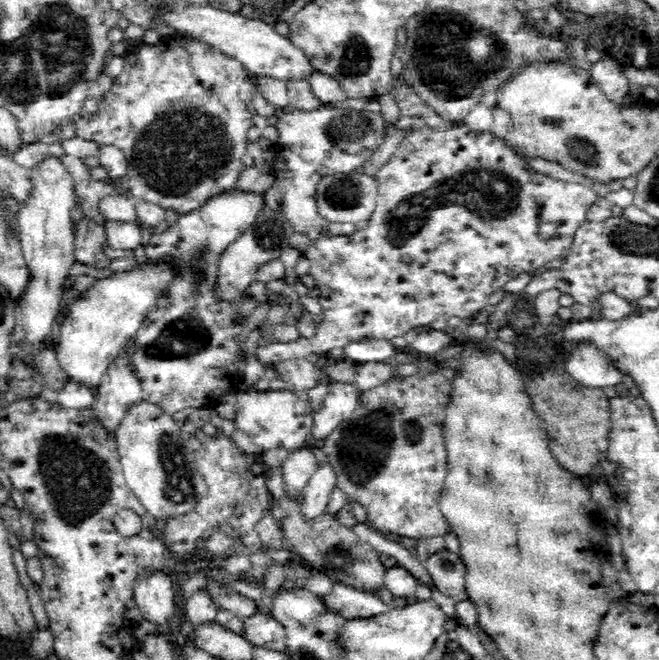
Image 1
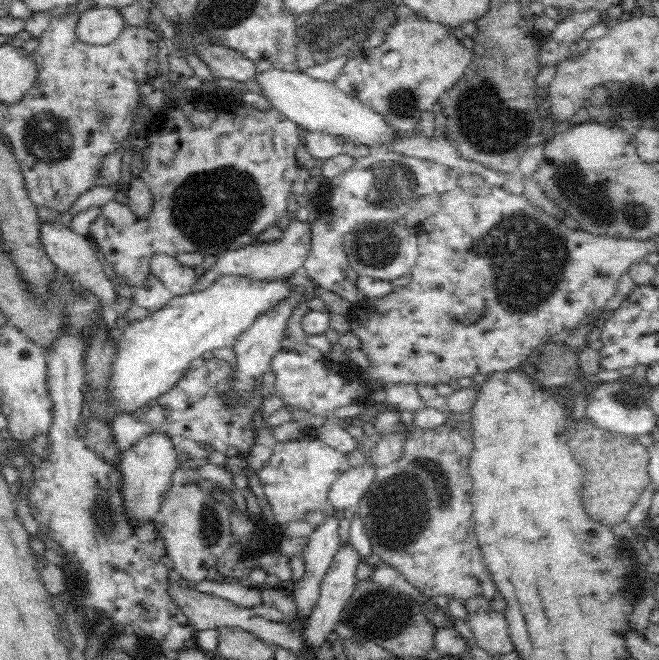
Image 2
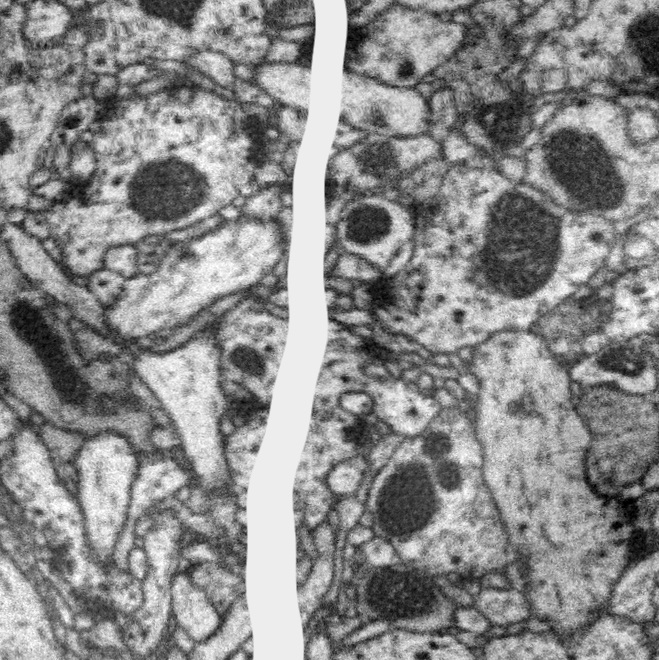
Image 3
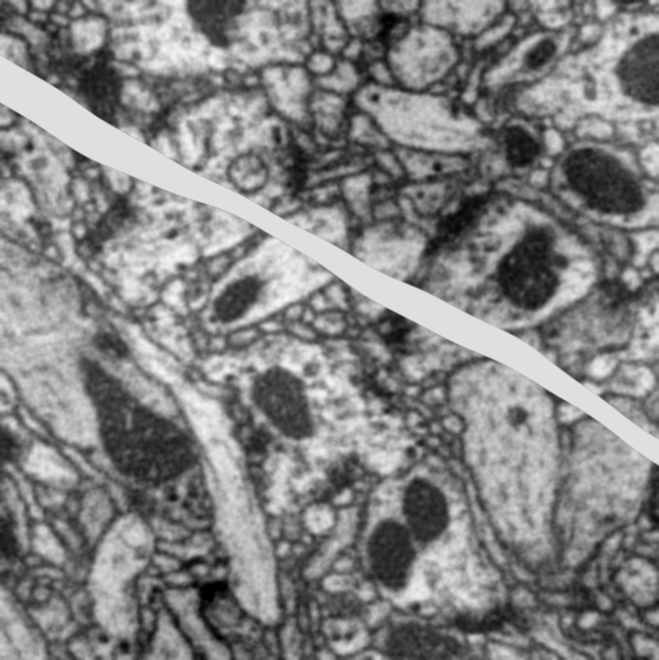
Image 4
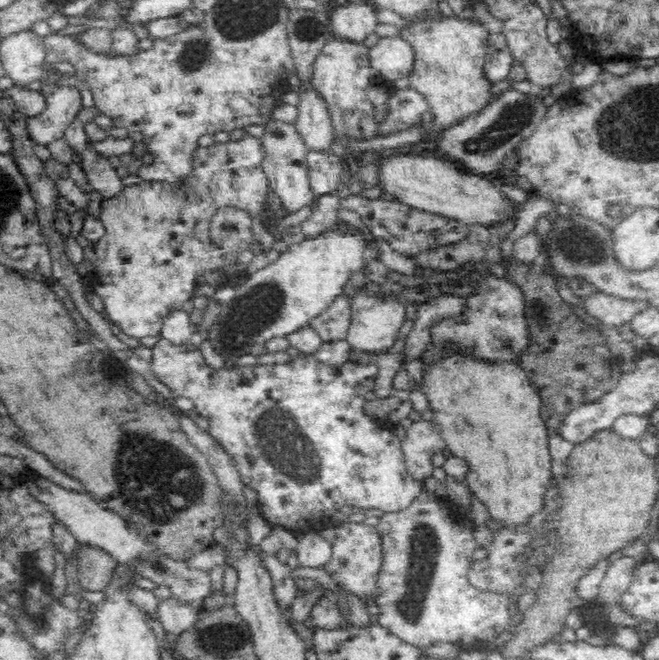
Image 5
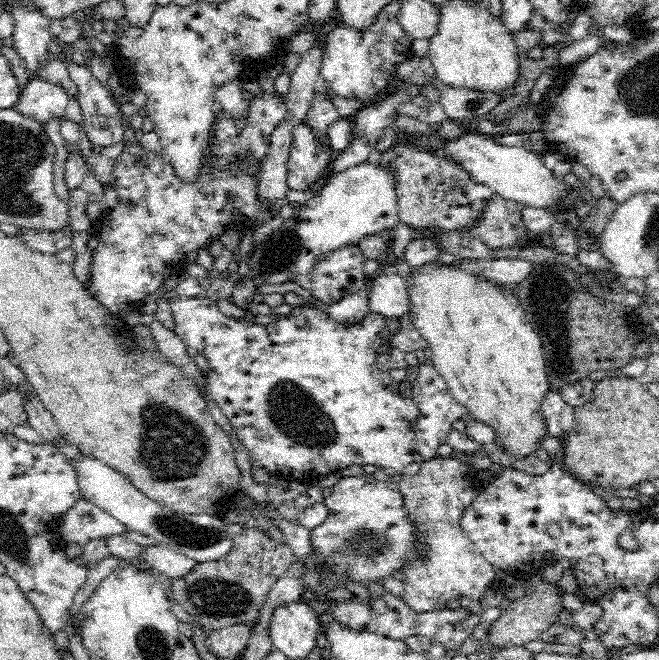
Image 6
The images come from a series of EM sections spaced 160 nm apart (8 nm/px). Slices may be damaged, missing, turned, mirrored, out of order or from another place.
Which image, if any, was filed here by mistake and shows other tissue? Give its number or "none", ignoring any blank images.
none

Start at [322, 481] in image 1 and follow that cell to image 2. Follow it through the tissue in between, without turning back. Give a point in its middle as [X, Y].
[338, 586]

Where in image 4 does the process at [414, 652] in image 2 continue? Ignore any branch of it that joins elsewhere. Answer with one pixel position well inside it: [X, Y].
[428, 649]

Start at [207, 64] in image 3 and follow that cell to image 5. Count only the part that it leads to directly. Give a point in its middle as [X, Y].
[284, 153]

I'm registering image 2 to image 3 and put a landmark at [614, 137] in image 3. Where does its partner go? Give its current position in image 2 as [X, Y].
[619, 170]

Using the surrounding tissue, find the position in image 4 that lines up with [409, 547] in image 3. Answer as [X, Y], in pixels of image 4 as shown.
[398, 586]

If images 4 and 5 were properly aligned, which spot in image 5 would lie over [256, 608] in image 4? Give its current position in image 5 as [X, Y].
[259, 632]

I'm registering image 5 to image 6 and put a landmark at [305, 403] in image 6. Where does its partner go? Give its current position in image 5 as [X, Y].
[297, 445]

